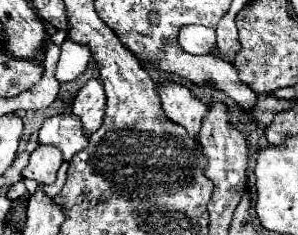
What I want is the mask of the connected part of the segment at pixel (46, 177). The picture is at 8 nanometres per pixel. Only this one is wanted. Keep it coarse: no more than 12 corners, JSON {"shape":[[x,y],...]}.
{"shape":[[38,147],[22,179],[52,185],[62,165],[56,147]]}

